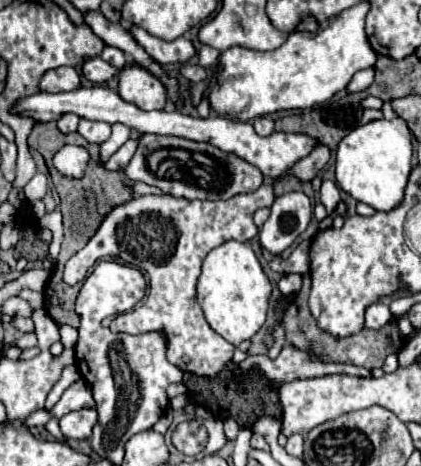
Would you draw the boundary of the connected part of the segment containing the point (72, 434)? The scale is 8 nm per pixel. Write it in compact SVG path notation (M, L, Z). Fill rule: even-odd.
M81 409L61 417L61 431L67 439L87 439L91 437L91 429L97 423L95 409Z

